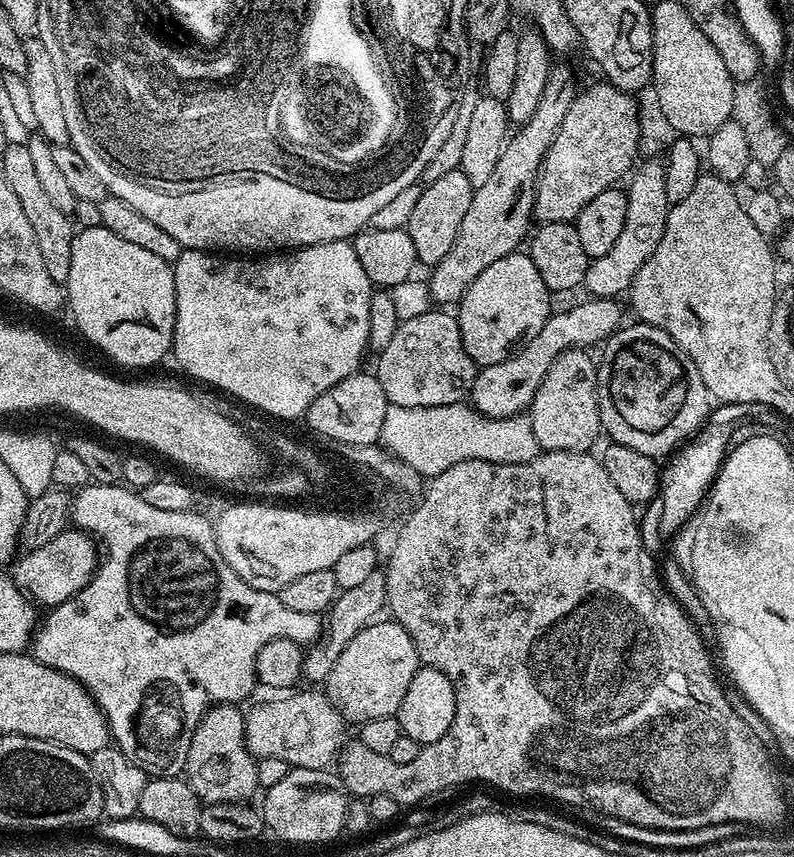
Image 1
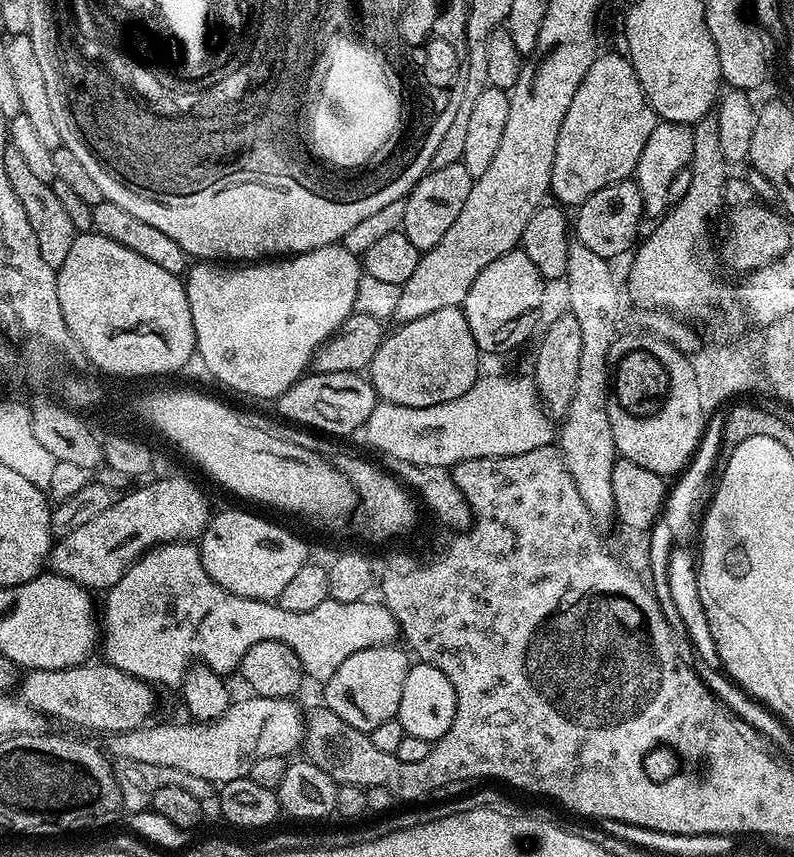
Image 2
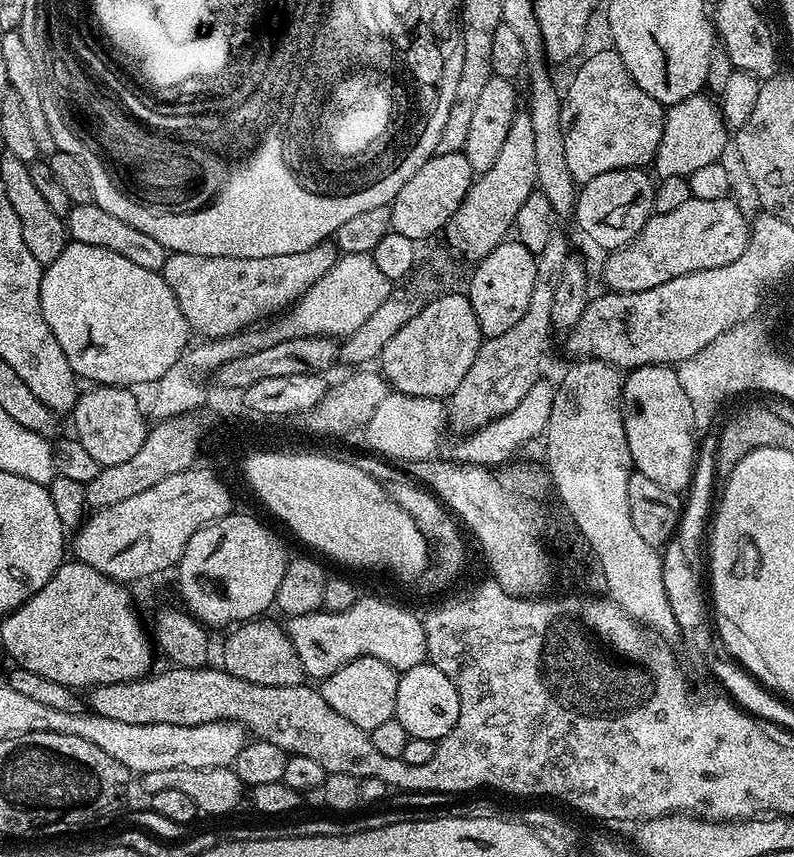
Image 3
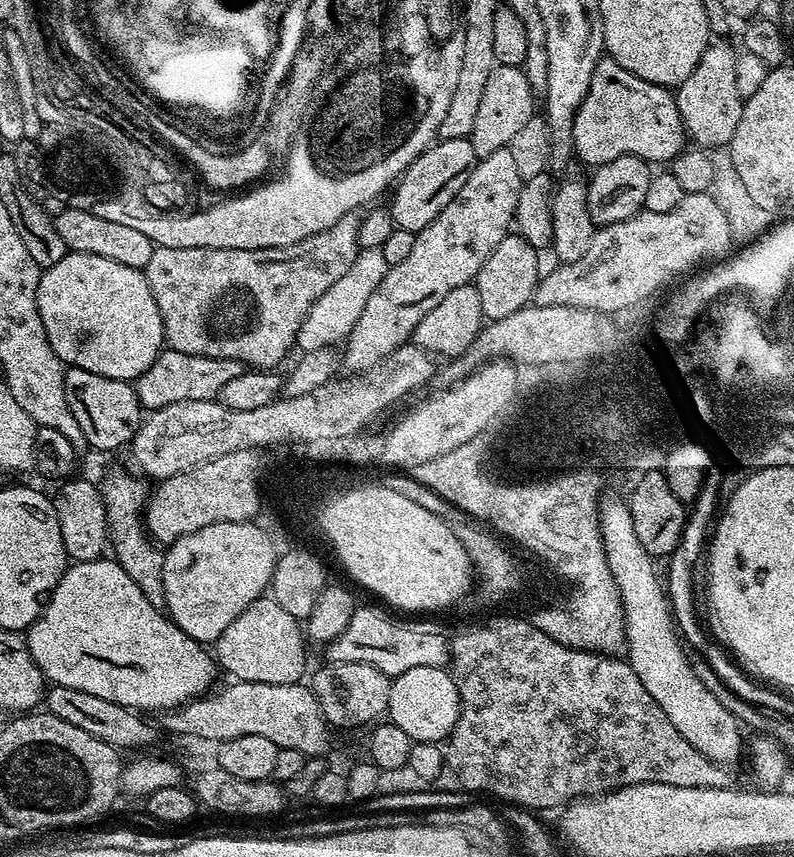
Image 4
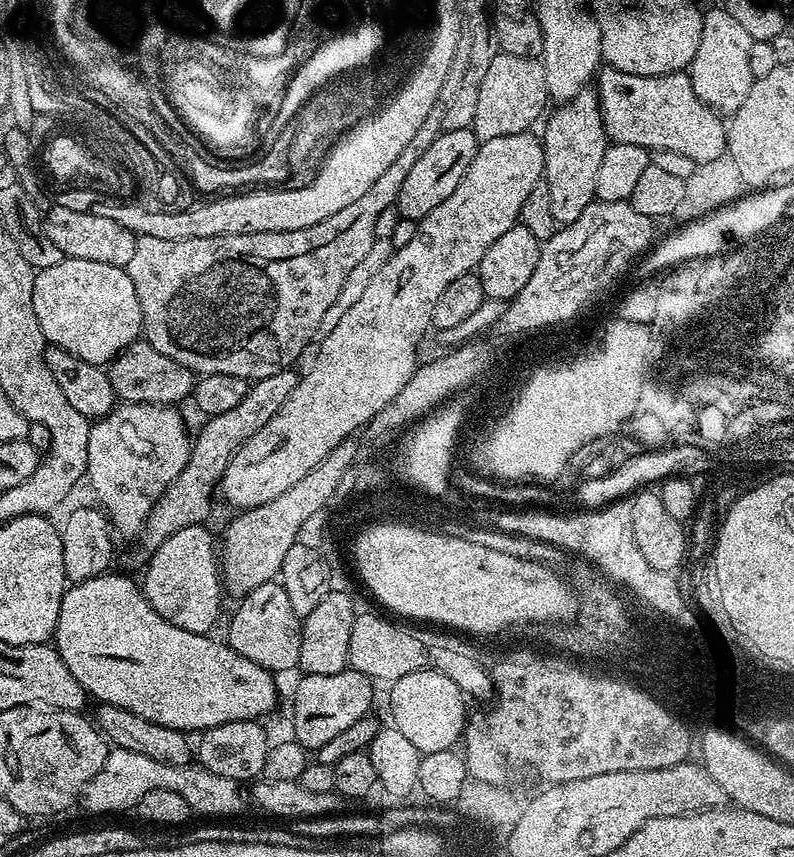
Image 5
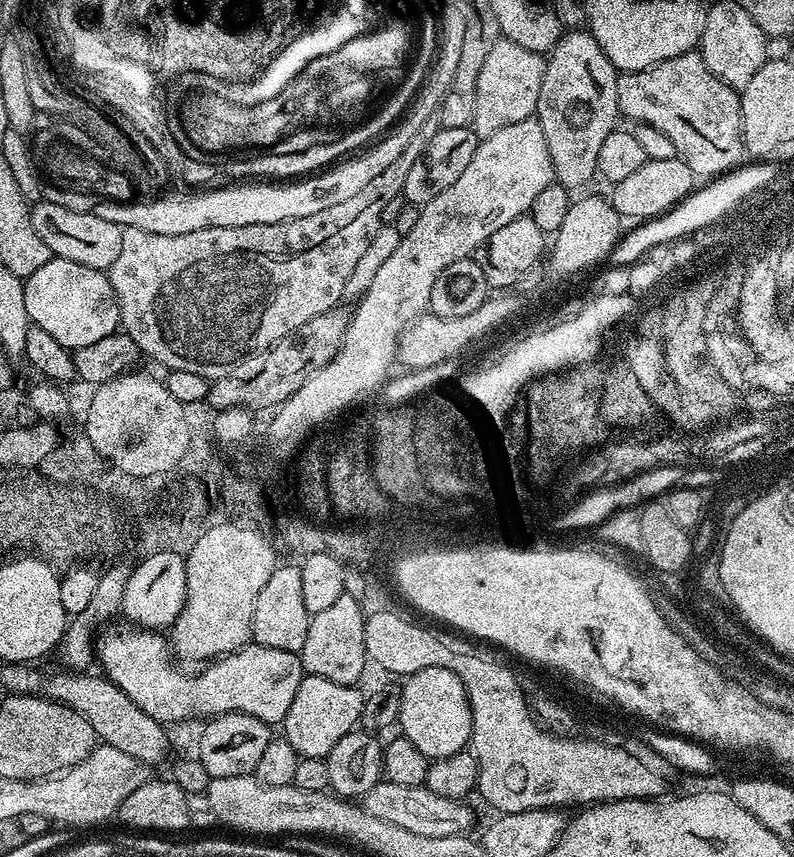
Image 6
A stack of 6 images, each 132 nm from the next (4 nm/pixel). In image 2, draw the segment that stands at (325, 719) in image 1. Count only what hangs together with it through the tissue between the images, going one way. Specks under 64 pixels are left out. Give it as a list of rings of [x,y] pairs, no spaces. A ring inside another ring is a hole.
[[[248,694],[245,700],[233,699],[216,720],[188,724],[152,722],[143,728],[109,735],[107,751],[121,760],[150,762],[150,766],[170,766],[219,786],[234,778],[247,776],[250,766],[254,766],[258,758],[288,758],[295,748],[297,751],[303,745],[306,716],[303,711],[300,713],[296,702],[292,698],[283,700]]]

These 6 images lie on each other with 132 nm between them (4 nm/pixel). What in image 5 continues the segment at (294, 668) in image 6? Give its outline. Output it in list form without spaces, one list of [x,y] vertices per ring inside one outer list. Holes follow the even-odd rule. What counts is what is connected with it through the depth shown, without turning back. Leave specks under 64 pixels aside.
[[[112,575],[95,576],[81,584],[72,584],[62,598],[62,606],[56,623],[54,637],[56,653],[62,658],[62,662],[66,662],[66,670],[70,670],[70,674],[74,674],[74,678],[78,678],[78,682],[83,686],[89,697],[95,698],[102,704],[129,708],[134,714],[141,715],[142,718],[148,719],[150,722],[157,723],[160,726],[172,727],[174,730],[185,734],[193,734],[192,732],[203,734],[207,728],[222,726],[231,720],[260,720],[275,706],[277,677],[273,673],[267,672],[262,666],[258,666],[258,662],[250,662],[250,658],[242,658],[242,654],[238,654],[223,639],[211,640],[213,638],[211,635],[194,634],[190,630],[182,630],[178,626],[166,622],[162,618],[162,614],[158,614],[158,610],[154,610],[154,606],[150,606],[150,602],[144,596],[143,587],[137,581],[135,584],[128,576]]]

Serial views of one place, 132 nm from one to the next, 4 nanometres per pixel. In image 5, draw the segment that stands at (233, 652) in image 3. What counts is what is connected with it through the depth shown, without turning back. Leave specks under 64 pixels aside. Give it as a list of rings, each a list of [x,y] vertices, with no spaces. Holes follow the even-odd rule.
[[[268,580],[262,586],[249,588],[237,604],[240,605],[228,624],[228,636],[226,635],[230,647],[242,654],[242,658],[258,662],[258,666],[262,666],[267,672],[281,674],[280,672],[288,672],[291,668],[295,669],[302,654],[302,618],[294,614],[284,587],[276,580]]]

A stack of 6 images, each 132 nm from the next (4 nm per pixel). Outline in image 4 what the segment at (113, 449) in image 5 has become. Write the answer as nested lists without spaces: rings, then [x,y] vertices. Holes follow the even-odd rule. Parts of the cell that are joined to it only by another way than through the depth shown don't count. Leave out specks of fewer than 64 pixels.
[[[112,472],[105,478],[104,484],[99,485],[100,495],[104,497],[104,509],[106,510],[106,518],[108,519],[108,543],[110,545],[111,555],[117,564],[122,566],[122,570],[126,570],[126,574],[130,574],[131,580],[138,585],[138,590],[142,590],[142,594],[146,594],[146,598],[150,598],[150,602],[155,608],[164,608],[164,591],[162,590],[162,562],[164,561],[164,552],[154,543],[148,534],[148,529],[144,527],[144,510],[150,495],[149,485],[144,485],[145,481],[139,475],[128,472]]]

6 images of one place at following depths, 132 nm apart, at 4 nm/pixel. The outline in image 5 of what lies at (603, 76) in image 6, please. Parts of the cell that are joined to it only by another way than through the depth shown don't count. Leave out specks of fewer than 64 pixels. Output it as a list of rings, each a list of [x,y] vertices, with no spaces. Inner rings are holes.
[[[584,87],[574,98],[563,101],[552,117],[547,117],[548,125],[542,131],[544,146],[544,174],[542,179],[550,186],[550,202],[553,202],[554,218],[557,225],[574,222],[586,206],[596,200],[598,169],[602,154],[606,154],[609,138],[604,129],[600,97],[591,87]]]

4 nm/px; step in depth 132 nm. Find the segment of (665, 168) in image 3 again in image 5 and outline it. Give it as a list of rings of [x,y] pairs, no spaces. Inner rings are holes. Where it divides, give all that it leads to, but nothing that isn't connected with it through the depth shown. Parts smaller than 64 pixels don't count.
[[[725,7],[707,9],[703,18],[702,38],[698,38],[698,50],[694,50],[690,65],[694,92],[717,114],[731,114],[742,106],[742,102],[746,102],[746,94],[750,94],[754,79],[750,70],[752,39],[738,23],[738,18],[734,18],[734,14]]]

